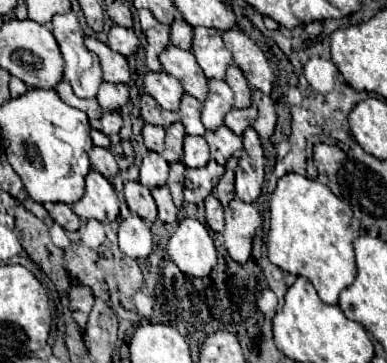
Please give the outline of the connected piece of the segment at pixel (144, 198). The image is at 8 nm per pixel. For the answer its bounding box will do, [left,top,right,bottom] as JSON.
[125,183,157,223]

